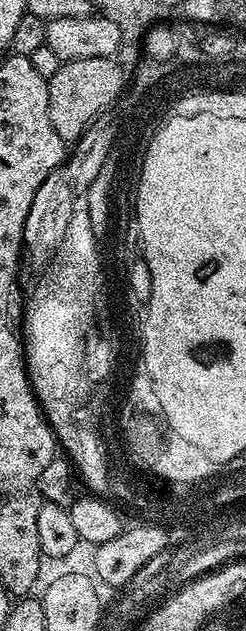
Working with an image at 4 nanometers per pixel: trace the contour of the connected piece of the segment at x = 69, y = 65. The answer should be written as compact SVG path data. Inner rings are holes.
M110 57L65 61L57 75L48 80L49 123L53 123L53 131L61 135L64 143L72 143L83 132L86 134L91 125L118 102L115 100L124 96L129 77L128 74L123 74L123 69L117 62L118 60Z

